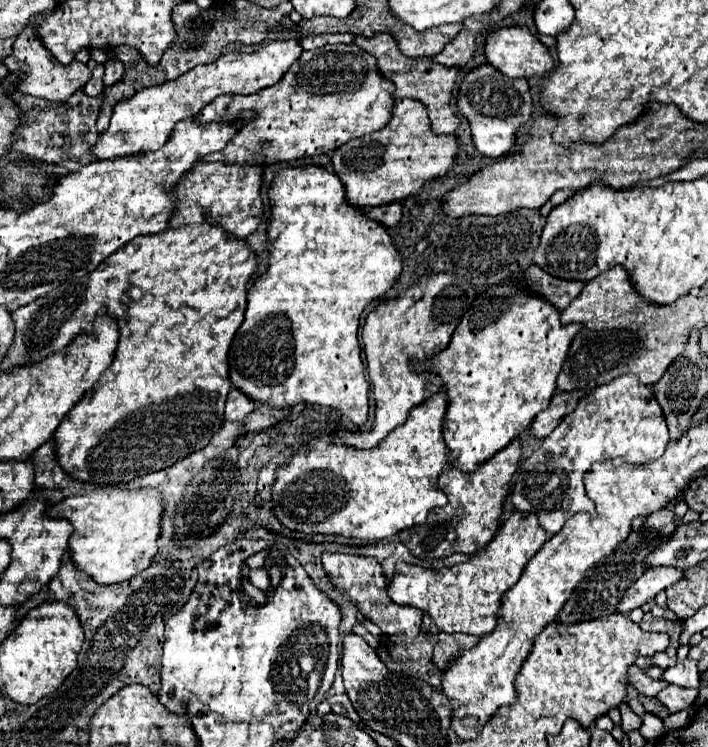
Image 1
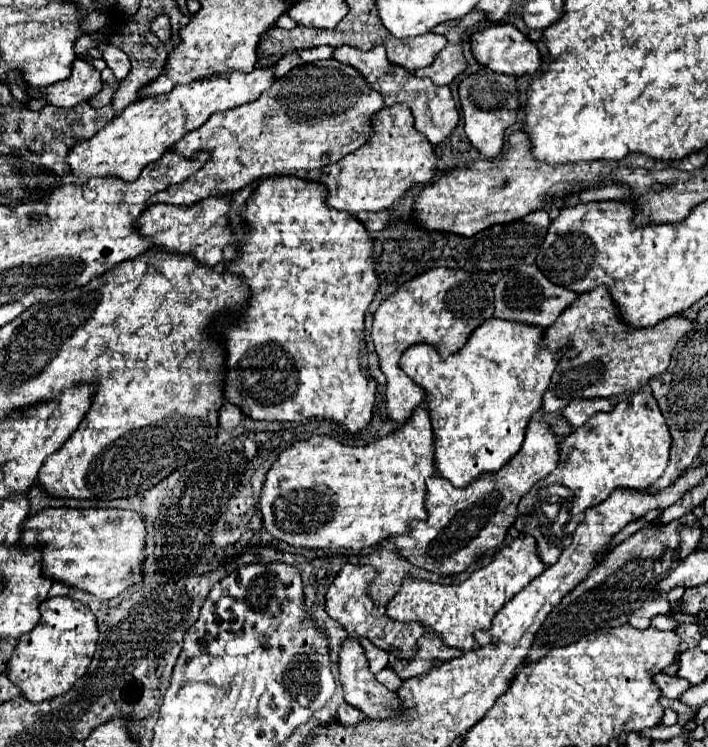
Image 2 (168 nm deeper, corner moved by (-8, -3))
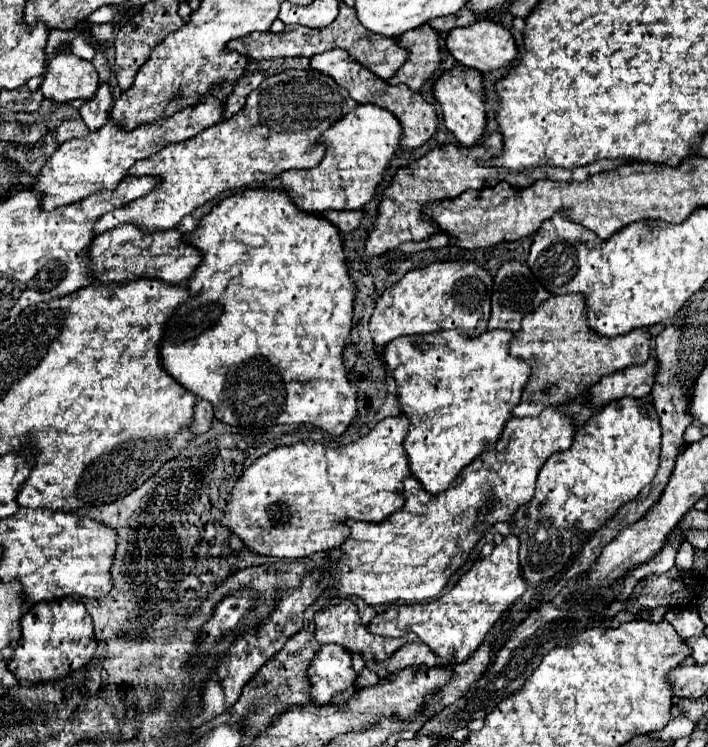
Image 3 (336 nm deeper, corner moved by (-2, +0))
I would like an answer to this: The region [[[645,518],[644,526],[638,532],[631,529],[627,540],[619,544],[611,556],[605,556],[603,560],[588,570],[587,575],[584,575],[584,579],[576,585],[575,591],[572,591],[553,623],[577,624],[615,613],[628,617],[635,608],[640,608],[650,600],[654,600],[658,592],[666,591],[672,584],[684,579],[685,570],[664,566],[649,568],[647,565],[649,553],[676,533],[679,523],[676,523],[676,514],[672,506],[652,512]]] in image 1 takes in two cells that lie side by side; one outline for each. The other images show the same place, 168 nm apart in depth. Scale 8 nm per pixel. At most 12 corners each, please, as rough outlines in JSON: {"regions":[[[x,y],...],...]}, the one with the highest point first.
{"regions":[[[672,506],[588,570],[553,623],[617,613],[649,553],[676,533]],[[649,568],[617,605],[628,617],[658,592],[684,577],[685,570]]]}

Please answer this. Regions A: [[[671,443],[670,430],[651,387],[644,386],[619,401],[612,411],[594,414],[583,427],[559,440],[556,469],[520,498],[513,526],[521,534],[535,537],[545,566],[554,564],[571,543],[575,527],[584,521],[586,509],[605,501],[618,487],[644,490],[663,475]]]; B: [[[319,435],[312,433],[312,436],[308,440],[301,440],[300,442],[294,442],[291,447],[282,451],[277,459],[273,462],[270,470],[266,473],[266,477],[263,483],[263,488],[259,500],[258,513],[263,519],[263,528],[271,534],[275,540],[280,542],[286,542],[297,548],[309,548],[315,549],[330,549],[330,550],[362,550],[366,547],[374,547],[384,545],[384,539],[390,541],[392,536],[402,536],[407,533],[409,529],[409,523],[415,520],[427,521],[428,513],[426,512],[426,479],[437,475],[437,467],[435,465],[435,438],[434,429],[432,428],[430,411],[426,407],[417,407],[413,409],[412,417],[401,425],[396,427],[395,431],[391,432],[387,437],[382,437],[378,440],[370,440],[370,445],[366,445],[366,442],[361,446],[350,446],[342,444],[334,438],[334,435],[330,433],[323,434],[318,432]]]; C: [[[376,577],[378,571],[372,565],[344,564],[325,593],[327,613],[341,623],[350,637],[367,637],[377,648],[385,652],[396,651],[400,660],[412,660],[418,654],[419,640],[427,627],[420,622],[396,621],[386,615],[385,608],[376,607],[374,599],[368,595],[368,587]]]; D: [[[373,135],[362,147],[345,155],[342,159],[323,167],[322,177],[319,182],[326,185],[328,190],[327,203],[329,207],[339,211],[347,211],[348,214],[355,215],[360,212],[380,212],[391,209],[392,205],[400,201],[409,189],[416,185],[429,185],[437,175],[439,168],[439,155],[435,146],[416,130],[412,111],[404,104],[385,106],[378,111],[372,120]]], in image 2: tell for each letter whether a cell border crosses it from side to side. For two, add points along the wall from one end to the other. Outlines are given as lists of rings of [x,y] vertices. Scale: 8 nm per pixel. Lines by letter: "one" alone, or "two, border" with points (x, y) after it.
A: one
B: one
C: one
D: one

